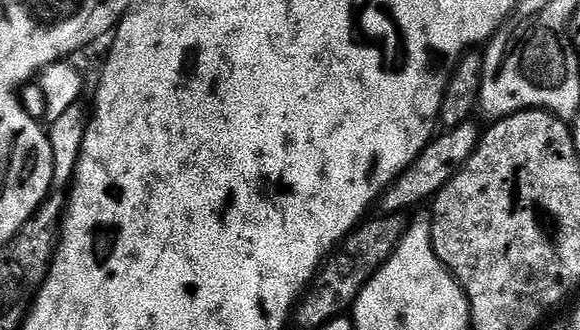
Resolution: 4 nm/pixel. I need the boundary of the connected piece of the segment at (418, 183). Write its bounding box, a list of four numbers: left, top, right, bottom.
[381,123,481,215]

